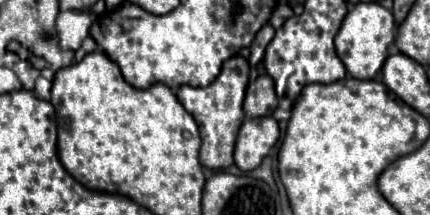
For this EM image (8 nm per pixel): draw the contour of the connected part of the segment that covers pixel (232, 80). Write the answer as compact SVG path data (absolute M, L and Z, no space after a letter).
M235 55L221 66L219 76L207 88L181 86L177 90L179 102L195 118L199 126L201 140L203 140L199 148L199 160L205 168L225 170L233 164L233 148L235 148L233 136L237 138L237 132L245 120L241 106L247 88L247 76L249 76L249 62L243 56Z

